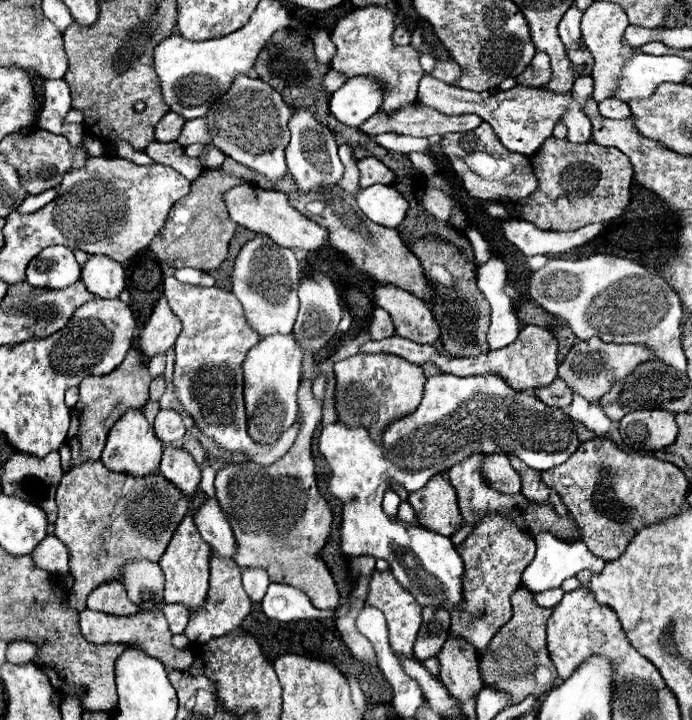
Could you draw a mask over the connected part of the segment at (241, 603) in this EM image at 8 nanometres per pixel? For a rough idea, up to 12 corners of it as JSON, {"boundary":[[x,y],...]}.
{"boundary":[[211,556],[207,604],[191,614],[193,644],[229,634],[251,612],[233,560]]}

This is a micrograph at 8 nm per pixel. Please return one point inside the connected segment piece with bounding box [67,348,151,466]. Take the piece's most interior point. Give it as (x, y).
(103, 400)

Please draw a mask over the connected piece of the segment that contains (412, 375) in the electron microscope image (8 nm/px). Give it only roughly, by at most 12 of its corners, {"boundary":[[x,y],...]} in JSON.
{"boundary":[[395,354],[335,364],[339,422],[373,440],[415,412],[421,366]]}

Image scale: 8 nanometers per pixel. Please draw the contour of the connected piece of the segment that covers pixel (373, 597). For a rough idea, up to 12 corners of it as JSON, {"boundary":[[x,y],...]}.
{"boundary":[[375,572],[367,604],[381,608],[393,652],[413,656],[421,606],[391,572]]}

